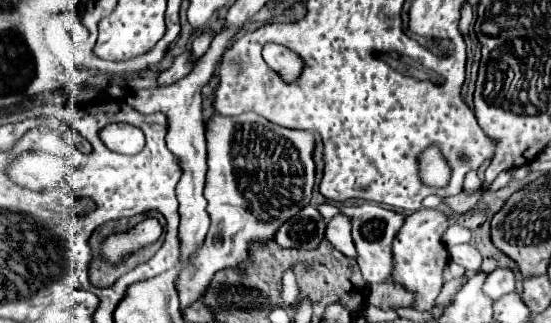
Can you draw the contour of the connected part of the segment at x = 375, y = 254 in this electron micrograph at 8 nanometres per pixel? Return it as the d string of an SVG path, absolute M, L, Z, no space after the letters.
M366 202L361 206L339 206L339 212L351 220L351 236L357 250L357 264L361 268L363 280L367 284L379 284L387 274L391 274L391 238L395 238L395 230L399 230L399 224L403 224L403 214L385 210L377 203Z

